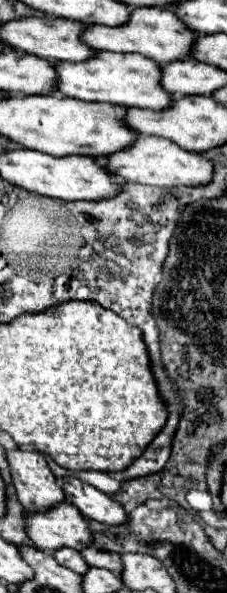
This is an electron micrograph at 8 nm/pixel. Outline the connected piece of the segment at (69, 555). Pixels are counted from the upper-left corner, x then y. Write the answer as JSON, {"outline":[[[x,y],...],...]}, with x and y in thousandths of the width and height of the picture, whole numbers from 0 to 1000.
{"outline":[[[269,924],[269,927],[251,927],[233,938],[242,938],[242,944],[251,944],[269,954],[286,954],[286,958],[339,965],[339,968],[374,968],[374,965],[392,961],[392,951],[383,951],[383,948],[348,938],[348,931],[322,927],[322,924]]]}

